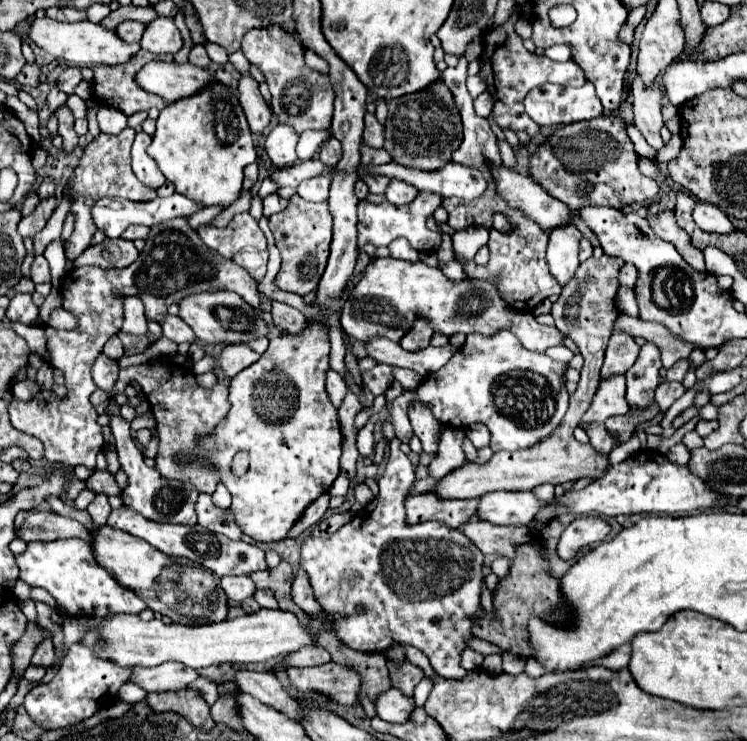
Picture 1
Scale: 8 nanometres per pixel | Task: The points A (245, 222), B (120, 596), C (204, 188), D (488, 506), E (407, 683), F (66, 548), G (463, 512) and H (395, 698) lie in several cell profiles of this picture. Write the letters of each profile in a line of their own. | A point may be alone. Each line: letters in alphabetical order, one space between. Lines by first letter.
A
B F
C
D
E
G
H

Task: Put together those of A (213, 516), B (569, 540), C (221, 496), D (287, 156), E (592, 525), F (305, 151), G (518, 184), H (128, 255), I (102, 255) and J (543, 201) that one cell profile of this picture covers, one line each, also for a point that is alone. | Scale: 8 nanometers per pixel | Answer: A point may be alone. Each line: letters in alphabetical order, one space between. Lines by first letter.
A
B E
C
D
F
G J
H I

